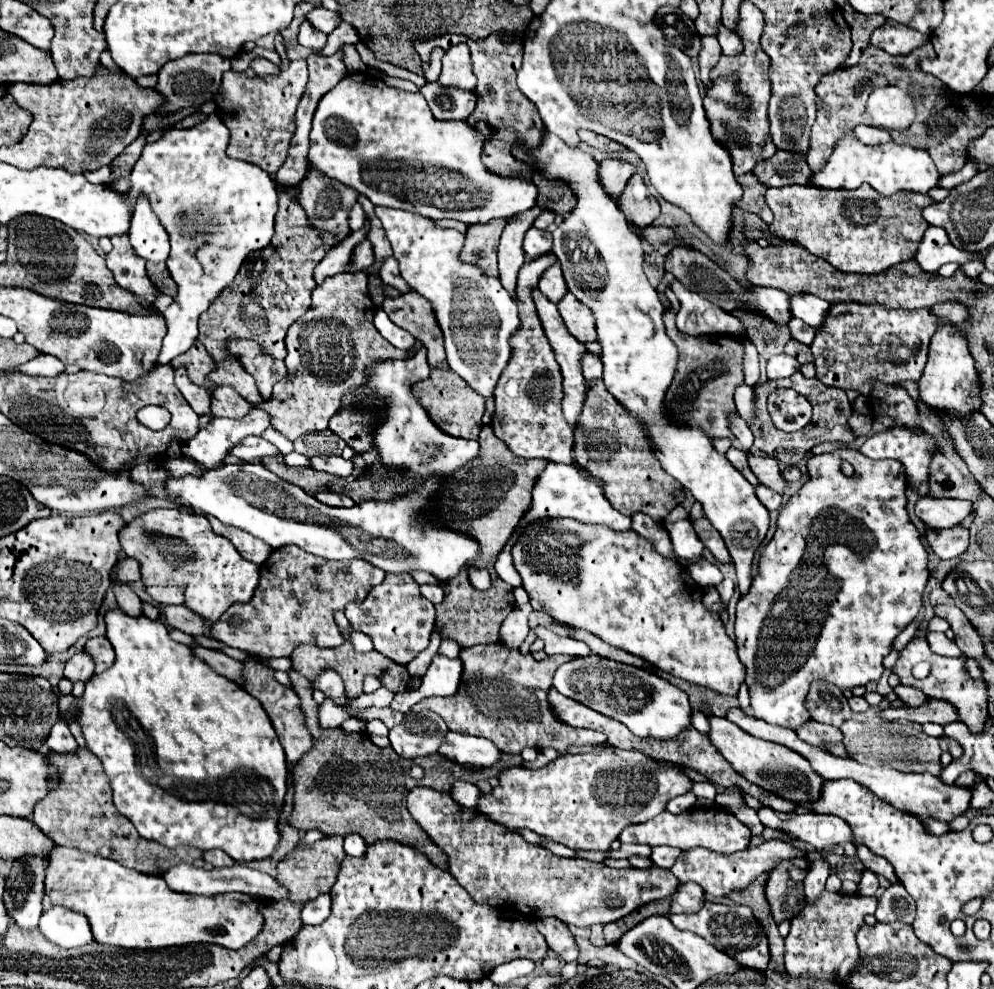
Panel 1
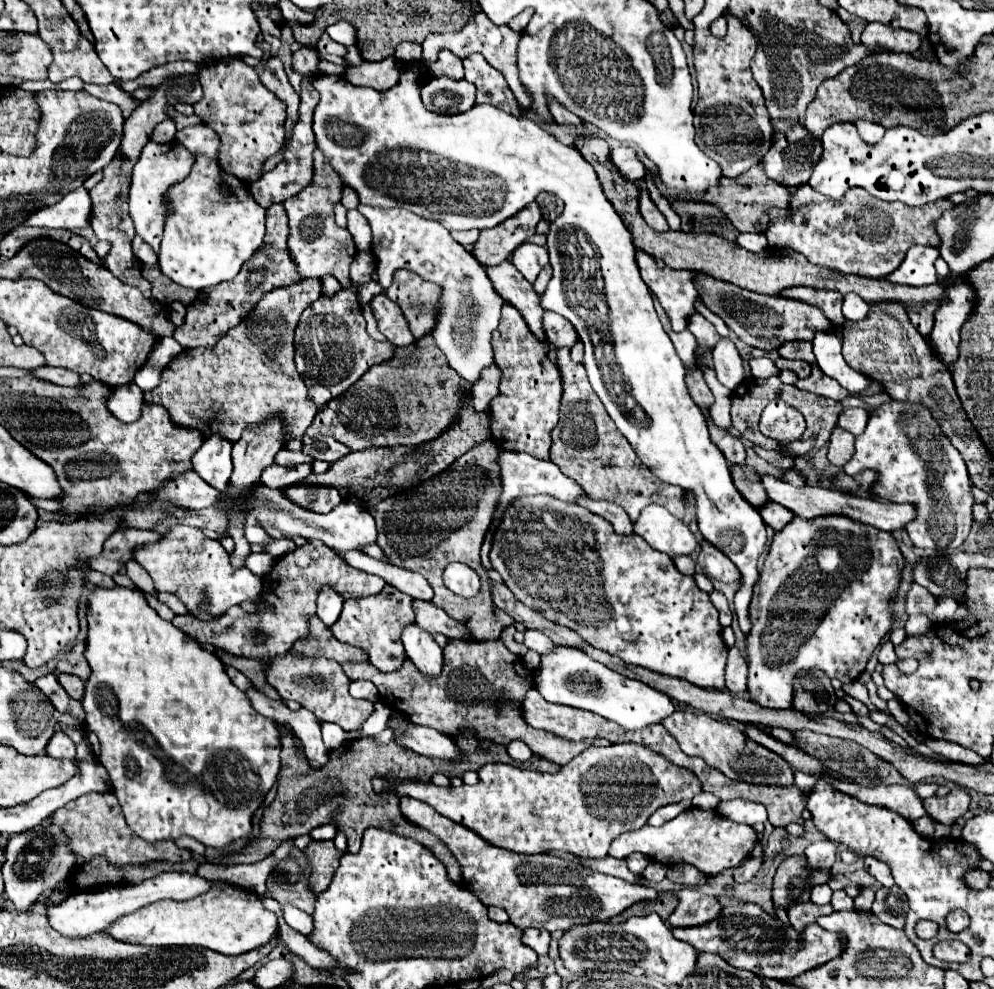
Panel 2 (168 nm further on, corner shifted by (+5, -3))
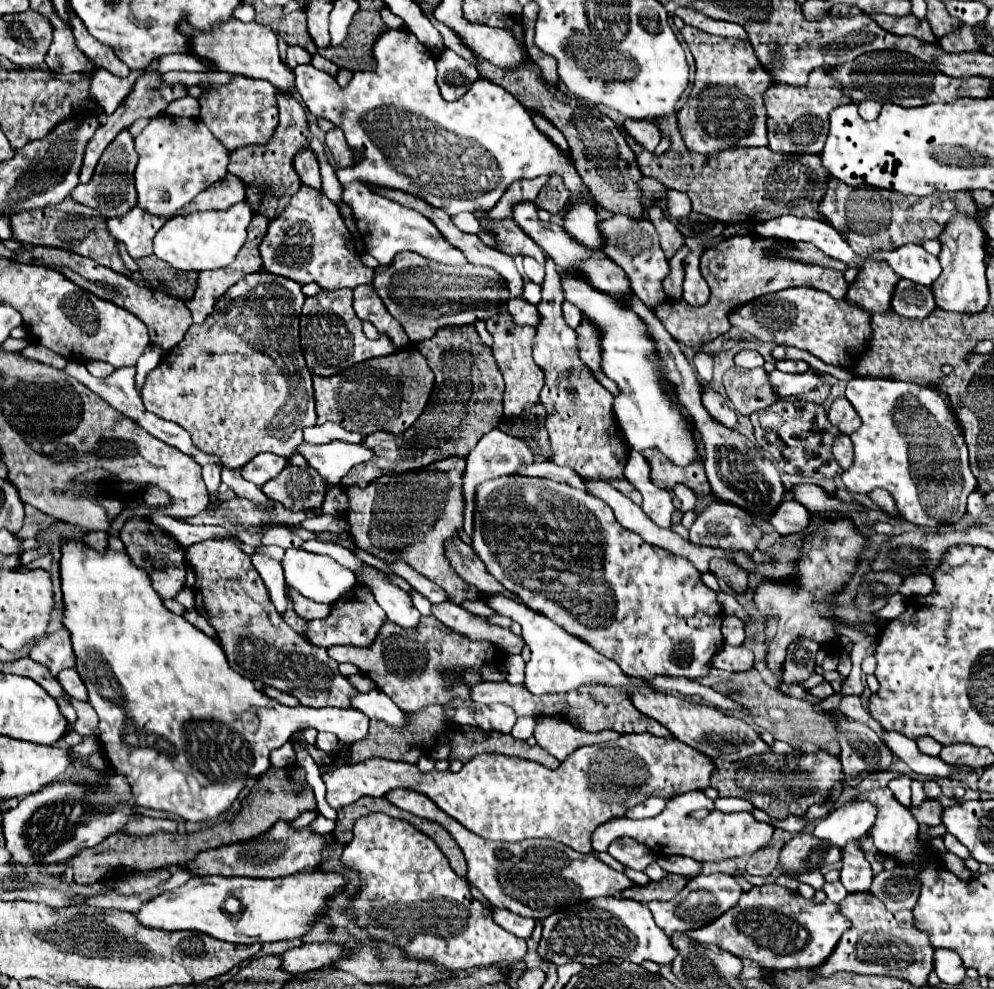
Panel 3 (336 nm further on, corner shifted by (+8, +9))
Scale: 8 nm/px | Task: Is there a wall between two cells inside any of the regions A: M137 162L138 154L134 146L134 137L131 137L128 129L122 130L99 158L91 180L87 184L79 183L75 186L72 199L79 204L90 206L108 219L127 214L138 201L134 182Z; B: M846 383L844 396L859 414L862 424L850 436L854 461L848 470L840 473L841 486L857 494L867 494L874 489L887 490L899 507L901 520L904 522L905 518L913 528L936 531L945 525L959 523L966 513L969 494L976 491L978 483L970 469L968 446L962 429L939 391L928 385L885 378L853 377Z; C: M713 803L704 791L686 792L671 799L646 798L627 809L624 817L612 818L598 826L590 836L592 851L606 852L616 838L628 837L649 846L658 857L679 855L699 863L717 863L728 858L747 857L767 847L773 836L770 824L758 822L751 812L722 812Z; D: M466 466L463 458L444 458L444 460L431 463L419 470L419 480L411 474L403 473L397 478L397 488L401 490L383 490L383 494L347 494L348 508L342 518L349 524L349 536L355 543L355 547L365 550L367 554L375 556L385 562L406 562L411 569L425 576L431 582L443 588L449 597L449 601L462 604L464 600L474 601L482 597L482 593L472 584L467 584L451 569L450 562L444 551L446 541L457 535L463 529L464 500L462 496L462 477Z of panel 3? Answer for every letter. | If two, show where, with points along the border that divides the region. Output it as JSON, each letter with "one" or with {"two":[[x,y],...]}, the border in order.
{"A":"one","B":"one","C":{"two":[[668,799],[663,809],[651,817],[624,817]]},"D":"one"}

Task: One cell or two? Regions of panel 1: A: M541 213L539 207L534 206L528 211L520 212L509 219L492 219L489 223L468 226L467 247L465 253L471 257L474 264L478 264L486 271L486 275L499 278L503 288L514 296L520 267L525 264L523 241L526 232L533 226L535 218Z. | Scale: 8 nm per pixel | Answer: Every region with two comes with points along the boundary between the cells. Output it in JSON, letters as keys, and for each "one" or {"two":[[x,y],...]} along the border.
{"A":{"two":[[508,219],[499,235],[497,246],[498,277]]}}

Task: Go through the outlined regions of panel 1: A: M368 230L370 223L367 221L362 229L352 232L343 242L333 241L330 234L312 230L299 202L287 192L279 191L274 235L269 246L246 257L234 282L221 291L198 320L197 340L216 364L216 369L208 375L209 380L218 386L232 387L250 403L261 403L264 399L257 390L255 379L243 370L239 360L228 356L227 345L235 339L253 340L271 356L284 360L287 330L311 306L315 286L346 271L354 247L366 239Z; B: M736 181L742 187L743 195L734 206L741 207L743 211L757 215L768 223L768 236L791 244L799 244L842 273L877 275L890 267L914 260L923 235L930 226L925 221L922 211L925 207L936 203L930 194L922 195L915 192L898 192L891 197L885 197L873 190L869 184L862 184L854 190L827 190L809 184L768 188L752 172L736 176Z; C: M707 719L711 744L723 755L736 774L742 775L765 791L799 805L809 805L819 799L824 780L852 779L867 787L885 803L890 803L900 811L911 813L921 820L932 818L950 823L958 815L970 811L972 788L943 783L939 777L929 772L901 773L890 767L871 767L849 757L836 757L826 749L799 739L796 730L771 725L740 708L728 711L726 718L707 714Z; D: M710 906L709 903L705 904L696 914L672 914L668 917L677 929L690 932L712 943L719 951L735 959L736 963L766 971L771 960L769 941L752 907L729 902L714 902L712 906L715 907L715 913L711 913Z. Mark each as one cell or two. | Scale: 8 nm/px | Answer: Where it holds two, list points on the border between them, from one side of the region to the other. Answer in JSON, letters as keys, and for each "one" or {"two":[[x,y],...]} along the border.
{"A":{"two":[[338,244],[332,245],[314,267],[313,279],[316,284]]},"B":{"two":[[767,187],[764,201],[770,212],[771,221],[769,224]]},"C":{"two":[[725,718],[752,736],[776,742],[798,752],[824,779]]},"D":"one"}

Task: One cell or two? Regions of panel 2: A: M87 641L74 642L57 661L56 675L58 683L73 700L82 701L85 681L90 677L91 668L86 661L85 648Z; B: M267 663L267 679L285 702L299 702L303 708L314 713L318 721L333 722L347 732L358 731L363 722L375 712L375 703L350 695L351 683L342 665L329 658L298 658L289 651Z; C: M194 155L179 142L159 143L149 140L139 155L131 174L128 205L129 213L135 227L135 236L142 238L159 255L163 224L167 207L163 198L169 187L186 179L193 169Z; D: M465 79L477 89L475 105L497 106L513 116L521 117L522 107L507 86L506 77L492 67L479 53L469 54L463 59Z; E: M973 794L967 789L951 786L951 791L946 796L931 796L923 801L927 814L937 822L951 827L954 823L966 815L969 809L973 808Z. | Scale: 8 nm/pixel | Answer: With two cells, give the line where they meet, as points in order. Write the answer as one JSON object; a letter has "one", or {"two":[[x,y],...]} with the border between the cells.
{"A":{"two":[[56,673],[72,673],[85,680]]},"B":"one","C":"one","D":"one","E":"one"}

